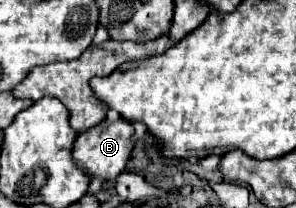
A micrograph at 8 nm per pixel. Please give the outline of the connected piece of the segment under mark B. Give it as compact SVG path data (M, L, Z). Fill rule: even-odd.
M118 119L116 123L112 125L106 125L106 123L100 123L96 125L94 129L88 129L84 133L78 135L76 143L74 143L74 151L72 151L72 157L74 161L86 169L92 177L98 175L102 177L104 181L110 181L110 179L116 179L120 173L124 173L126 169L126 161L130 159L130 153L134 149L134 141L132 141L132 135L134 135L134 125L126 119Z

